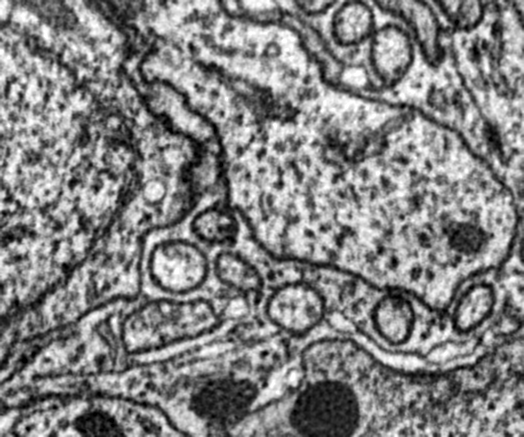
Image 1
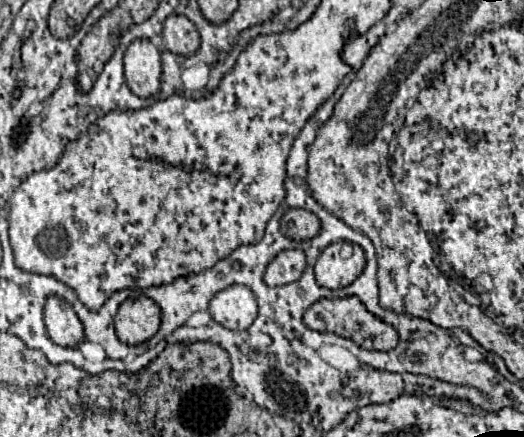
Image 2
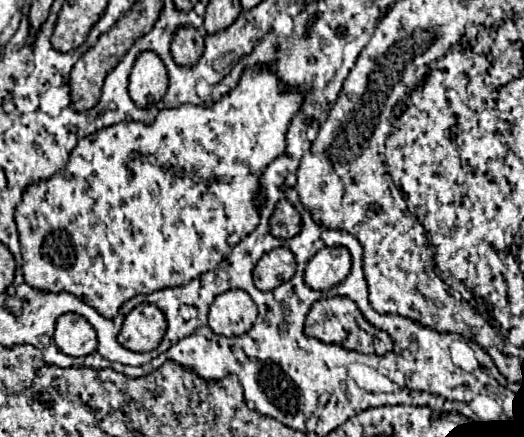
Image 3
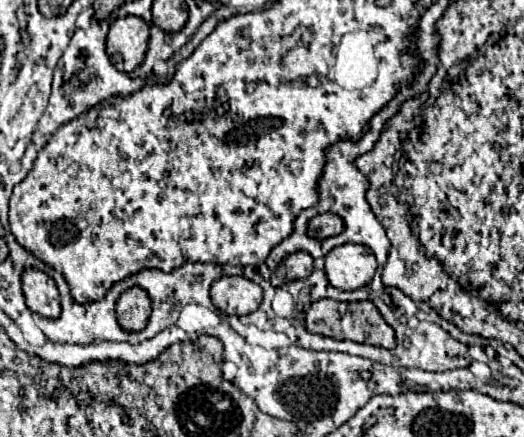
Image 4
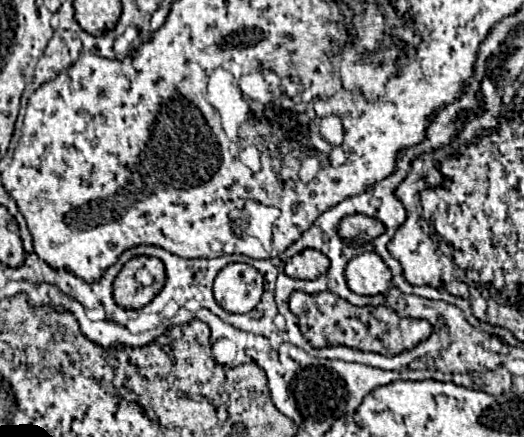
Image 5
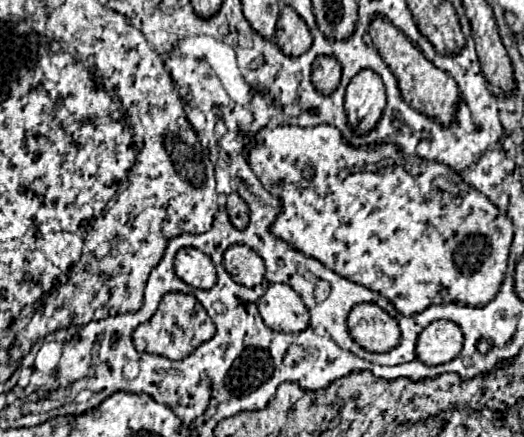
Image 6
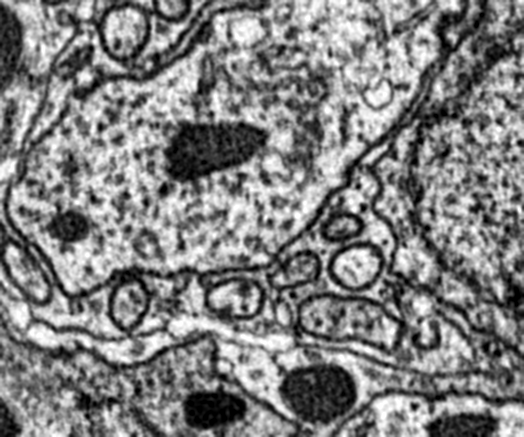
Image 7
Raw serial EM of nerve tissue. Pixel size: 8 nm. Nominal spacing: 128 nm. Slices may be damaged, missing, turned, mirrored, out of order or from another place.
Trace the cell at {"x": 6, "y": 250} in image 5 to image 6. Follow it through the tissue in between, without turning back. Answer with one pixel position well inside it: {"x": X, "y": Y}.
{"x": 441, "y": 342}

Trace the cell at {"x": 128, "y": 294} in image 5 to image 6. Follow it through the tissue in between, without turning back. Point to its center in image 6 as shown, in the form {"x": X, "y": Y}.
{"x": 371, "y": 328}

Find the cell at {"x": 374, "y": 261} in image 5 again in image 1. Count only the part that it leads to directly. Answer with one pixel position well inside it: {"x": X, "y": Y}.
{"x": 177, "y": 266}

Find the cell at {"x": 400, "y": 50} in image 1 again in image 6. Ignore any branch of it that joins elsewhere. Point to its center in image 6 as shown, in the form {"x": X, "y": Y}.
{"x": 364, "y": 101}

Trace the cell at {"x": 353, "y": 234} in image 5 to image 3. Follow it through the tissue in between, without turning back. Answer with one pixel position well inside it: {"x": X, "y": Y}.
{"x": 285, "y": 224}

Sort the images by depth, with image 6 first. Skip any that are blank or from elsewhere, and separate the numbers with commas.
6, 3, 2, 1, 4, 7, 5

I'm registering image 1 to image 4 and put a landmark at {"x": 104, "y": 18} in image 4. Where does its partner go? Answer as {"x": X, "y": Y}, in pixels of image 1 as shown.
{"x": 420, "y": 18}

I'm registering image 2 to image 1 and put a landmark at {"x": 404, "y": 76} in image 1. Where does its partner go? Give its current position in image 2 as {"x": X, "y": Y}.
{"x": 119, "y": 75}

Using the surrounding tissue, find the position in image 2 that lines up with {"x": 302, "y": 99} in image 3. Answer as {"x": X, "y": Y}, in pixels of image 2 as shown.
{"x": 309, "y": 102}

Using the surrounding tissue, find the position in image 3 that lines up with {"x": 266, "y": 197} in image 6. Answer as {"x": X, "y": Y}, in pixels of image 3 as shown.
{"x": 243, "y": 197}

